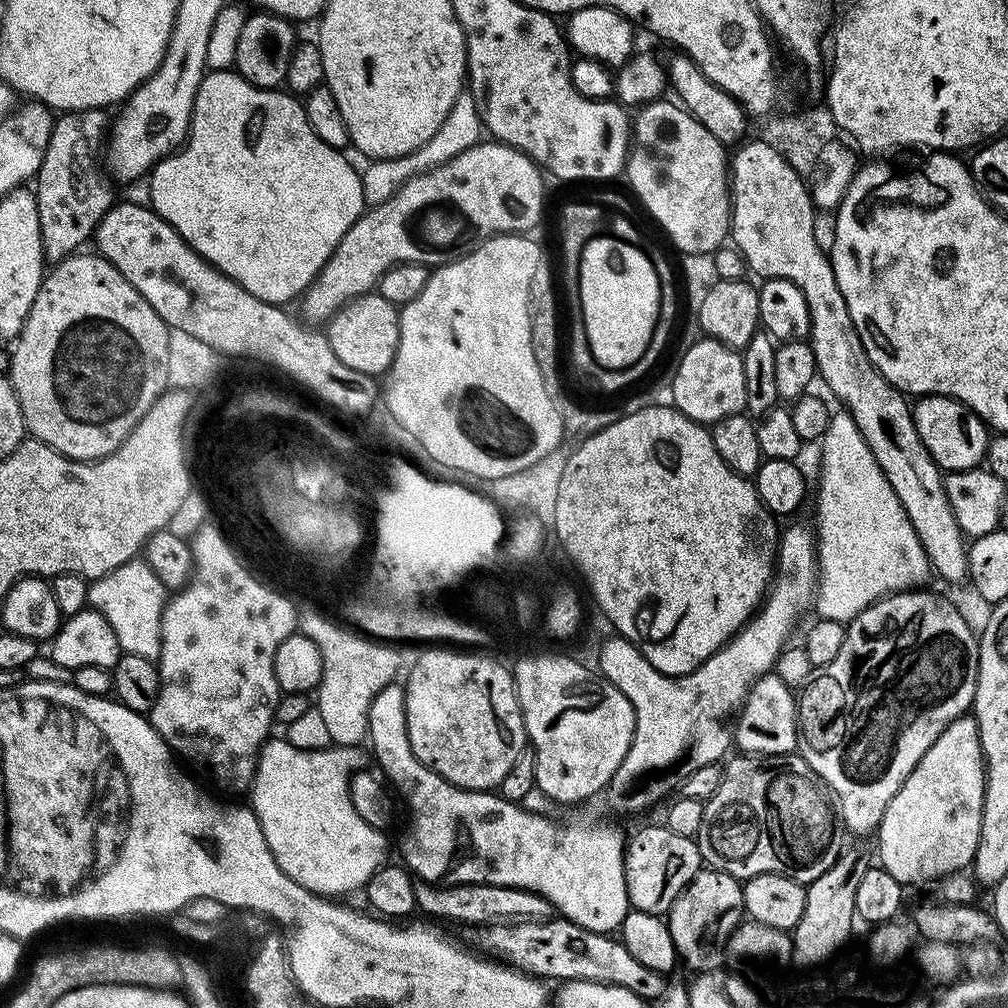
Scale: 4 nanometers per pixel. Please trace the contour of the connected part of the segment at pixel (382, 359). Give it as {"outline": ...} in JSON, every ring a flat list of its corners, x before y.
{"outline":[[379,294,360,296,351,300,326,324,326,335,330,342,330,350,350,366,350,370,358,370,373,378,387,373,392,367,398,342,400,341,400,313,397,305,386,302]]}

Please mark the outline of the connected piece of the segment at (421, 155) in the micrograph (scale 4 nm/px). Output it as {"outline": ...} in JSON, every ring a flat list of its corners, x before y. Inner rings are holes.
{"outline":[[462,91,458,94,450,114,446,114,446,122,442,122,442,126,438,126,438,131,434,134,434,138,430,138,430,142,426,142,418,150,405,156,372,160,369,168,360,172,365,205,375,206,386,202,411,176,416,176,420,172,429,172,431,168,437,168,440,164,450,162,450,158,462,154,464,150,470,150,476,144,481,143,481,140,480,107,476,105,476,99,472,97,471,91]]}

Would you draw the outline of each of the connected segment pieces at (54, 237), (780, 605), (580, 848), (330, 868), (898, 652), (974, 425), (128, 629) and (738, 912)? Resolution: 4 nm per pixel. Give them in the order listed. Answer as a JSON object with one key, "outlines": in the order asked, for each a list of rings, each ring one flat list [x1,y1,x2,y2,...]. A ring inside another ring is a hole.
{"outlines":[[[87,108,55,117,50,142,46,145,46,158,42,158,42,166,34,177,45,261,59,262,83,249,83,244,93,239,100,219,112,208,113,181,104,161,106,129,110,124,108,115,103,108]],[[796,524,793,528,784,528,780,547,776,550,776,571,772,583,755,616,704,664,700,664,685,676,663,676,658,669,650,666,650,662,636,649,631,642,619,634,613,634,603,641,598,648,598,672,632,704,636,711,636,725,630,742,630,750,626,750,626,758,622,758,622,766,618,766,612,775,611,791,621,796,620,804,628,812,640,812,660,800,671,788,679,789,682,781,694,770,702,770,702,766,710,766,725,759,724,751,734,744,734,721,744,706,748,691,757,680,768,675,776,667,782,649,789,643,788,635,796,628,800,615,807,608,811,609,816,595,818,565,816,563,816,537,811,527,803,528]],[[390,682,388,685,385,686,385,688,380,691,374,698,374,702,370,706,370,710,368,711,368,735,367,735,367,743,372,743,372,752,374,755,376,755,376,760,378,763,380,763,380,768,382,771,385,772,386,775,389,776,390,779,393,780,394,783,396,783,396,788,398,791,401,792,402,795,405,796,406,799,408,799,408,808,410,811,412,811,412,816,416,820,412,820,408,824,408,833,404,836,404,845,401,846,400,852,402,855,404,855,403,863,406,865,409,872,412,873,413,877,417,881,424,881,428,884,432,885,439,885,441,882,443,882,445,885,457,885,457,884,492,884,494,887,510,887,510,888,520,888,522,891,530,891,533,892,536,895,544,896,545,899,549,901,549,903,552,904,553,909,563,919,569,920,570,922,574,922,578,926,582,926,586,930,594,930,595,932,603,932,605,934,612,934,617,931,623,925,624,920,628,917,628,913,630,911,630,905,628,902,628,891,626,890,626,874,624,873,624,846,626,843,626,836,625,833,620,833,618,829,615,828,612,824,555,824,554,821,551,820,548,816,539,816,536,812,527,812,526,809,524,809,524,806,521,806,520,804,512,804,509,800,504,799,503,796,499,794,493,794,491,791,487,792,470,792,463,788,459,788,458,786,454,786,452,783,450,783,449,780,443,780,443,778,440,777,436,771,433,770,433,768,428,768,425,766,424,763,422,763,419,758,416,757,414,754,414,750,410,746,410,742,408,741,408,727,406,726,406,698,404,697,404,684,398,682]],[[269,739,264,747,258,753,256,762,256,775,253,776,250,785,250,795,252,801,250,807,256,813,258,822,262,826,262,834,266,838,266,846,270,846,270,854,274,854,274,858,278,862,278,866,286,875,294,882,298,882,298,886,302,886,306,890,315,892,316,895,325,898,340,898,343,892,356,892,365,887,368,879,373,876,389,859,388,856,388,840,387,835,383,831,375,829,369,823,362,820,361,815,354,808,351,802,351,786,349,780,354,772,361,767,360,752,361,749,356,746,327,746,328,748,295,748,288,740]],[[909,590,906,592,896,592,893,596,883,596,881,600,875,602,866,610,862,610,857,616,847,621,844,630,844,641,842,650,834,657,834,662,830,662,825,668,819,669,812,679,799,689,798,703,796,706,796,722,799,728,798,755,800,755,828,784,828,791,832,793,835,803,838,805,838,816,843,827,849,828,852,832,864,836,867,832,875,833,879,829,886,806,898,794,898,790,906,782,906,778,918,766,922,754,930,750,932,743,960,716,965,715,972,707,972,699,976,693,976,683,978,682,978,654,980,653,980,641,977,633,972,633,972,628,968,625,968,620,947,600,944,596,935,596,932,592,925,590]],[[922,396,911,405,911,410,922,446,930,450,930,458,934,458,945,473,970,470,984,464,990,429,963,402,949,396]],[[137,558,118,566,100,580,88,585,88,602,114,630,121,653,138,654,147,660,156,660,160,655,160,619,166,603,166,589,158,575,143,559]],[[701,867,700,873,678,894,674,906,666,914,668,929,677,953,700,952,703,948,723,945,728,935,745,919,744,886,730,874,716,868]]]}

